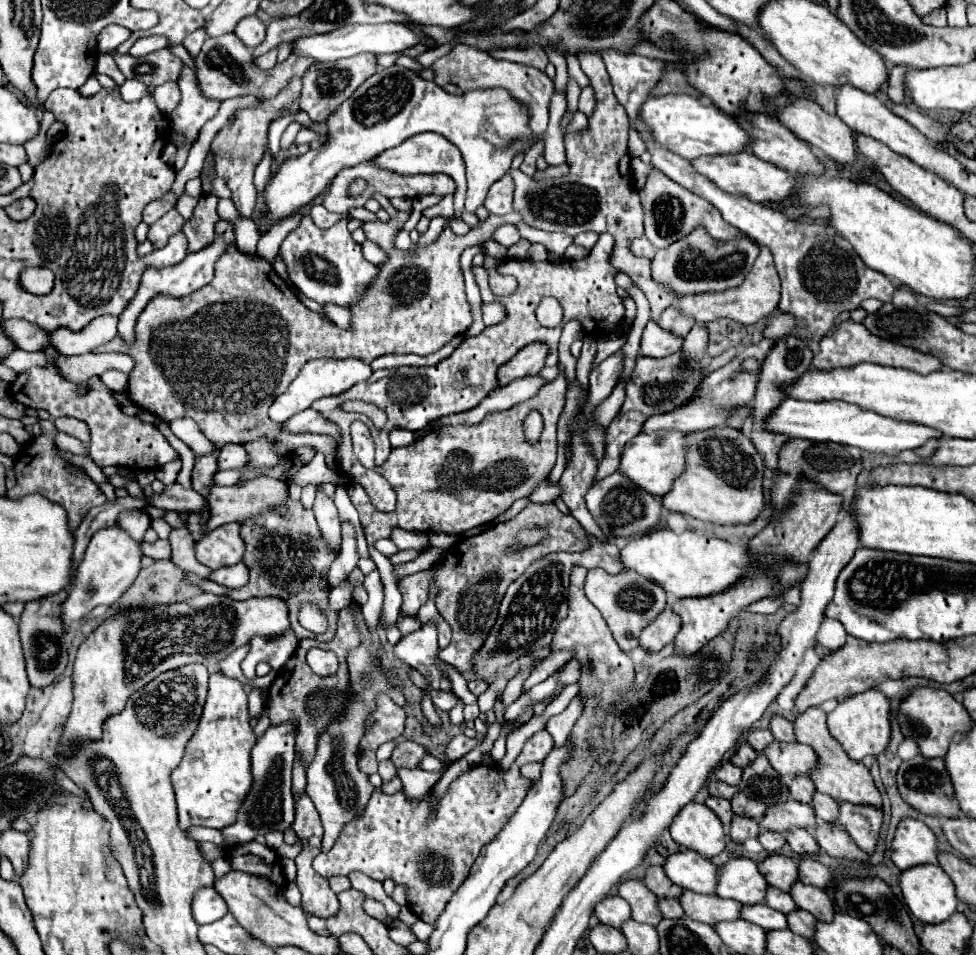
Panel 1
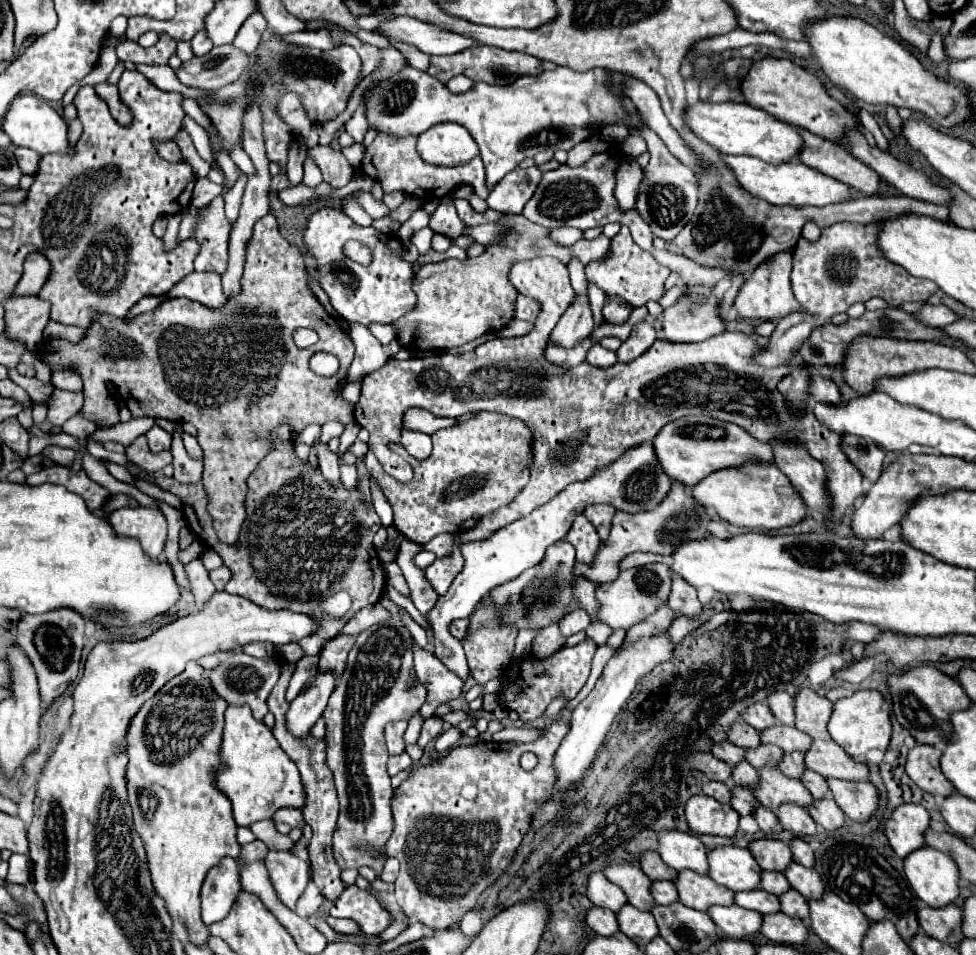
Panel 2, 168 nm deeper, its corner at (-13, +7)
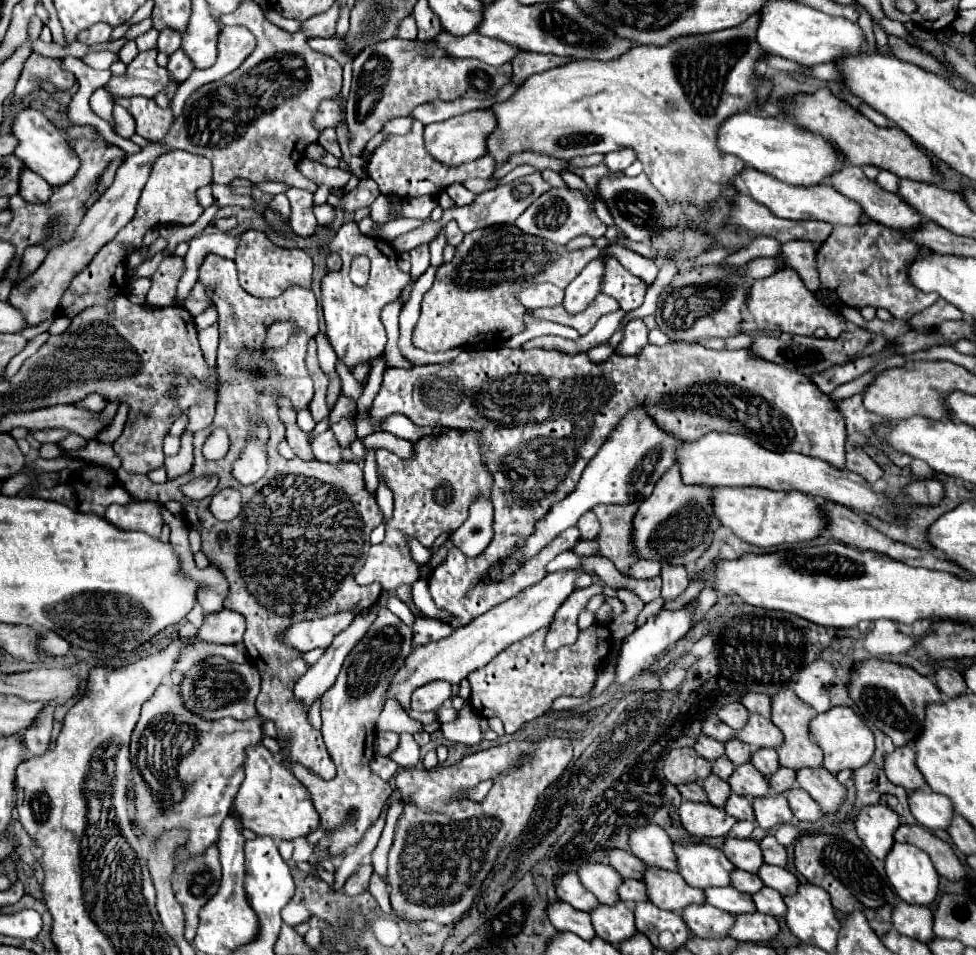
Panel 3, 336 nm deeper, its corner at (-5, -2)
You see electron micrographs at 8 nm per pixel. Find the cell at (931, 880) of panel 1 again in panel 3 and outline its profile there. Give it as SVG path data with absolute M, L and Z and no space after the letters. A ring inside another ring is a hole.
M895 844L885 858L887 876L897 896L909 904L931 906L939 894L939 874L923 850L909 844Z

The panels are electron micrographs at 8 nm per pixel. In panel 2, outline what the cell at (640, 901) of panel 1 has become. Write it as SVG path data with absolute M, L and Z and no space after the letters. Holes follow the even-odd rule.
M609 863L603 869L603 875L615 883L617 887L623 889L623 893L627 895L627 901L641 909L641 911L649 911L653 907L653 897L649 897L649 885L651 879L645 877L645 873L641 873L641 869L637 865L621 865L621 863Z

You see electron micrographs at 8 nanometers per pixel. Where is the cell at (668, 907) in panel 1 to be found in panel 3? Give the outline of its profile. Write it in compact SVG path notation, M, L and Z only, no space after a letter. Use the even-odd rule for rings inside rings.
M625 880L619 888L619 896L621 896L621 900L629 900L629 902L649 900L645 884L641 880Z

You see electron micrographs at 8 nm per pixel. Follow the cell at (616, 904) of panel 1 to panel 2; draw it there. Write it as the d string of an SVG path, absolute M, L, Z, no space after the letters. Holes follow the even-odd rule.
M591 873L589 875L589 883L587 883L587 897L593 905L597 907L605 907L611 911L619 911L625 901L625 893L621 893L621 889L617 889L613 883L605 881L603 873Z

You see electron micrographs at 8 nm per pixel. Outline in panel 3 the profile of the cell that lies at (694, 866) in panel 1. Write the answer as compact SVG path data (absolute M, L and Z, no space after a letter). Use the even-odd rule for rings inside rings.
M647 824L629 834L631 852L647 866L677 872L677 856L673 854L673 840L657 824Z

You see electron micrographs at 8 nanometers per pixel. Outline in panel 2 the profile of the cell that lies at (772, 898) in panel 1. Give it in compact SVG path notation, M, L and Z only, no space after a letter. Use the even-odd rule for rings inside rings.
M761 871L761 889L773 895L785 893L785 889L791 889L791 885L785 881L785 875L779 871Z

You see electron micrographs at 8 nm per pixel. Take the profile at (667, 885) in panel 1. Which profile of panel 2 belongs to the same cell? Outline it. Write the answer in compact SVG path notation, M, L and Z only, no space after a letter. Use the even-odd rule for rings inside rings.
M643 851L639 855L639 863L641 863L641 869L643 873L651 879L651 881L661 881L661 879L667 879L671 881L673 879L673 869L669 869L657 851Z

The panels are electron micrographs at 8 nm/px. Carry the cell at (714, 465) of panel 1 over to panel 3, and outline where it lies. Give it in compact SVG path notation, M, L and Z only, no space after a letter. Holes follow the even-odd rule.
M711 488L711 506L719 522L737 538L755 546L777 546L783 542L803 542L825 532L825 518L815 498L803 492L775 492L765 488Z

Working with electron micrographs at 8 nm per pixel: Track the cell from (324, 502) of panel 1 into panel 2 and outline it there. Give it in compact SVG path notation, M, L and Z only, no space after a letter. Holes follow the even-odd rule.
M315 439L311 447L319 459L319 469L325 475L325 479L331 483L337 483L339 481L339 457L327 447L327 443L319 439Z

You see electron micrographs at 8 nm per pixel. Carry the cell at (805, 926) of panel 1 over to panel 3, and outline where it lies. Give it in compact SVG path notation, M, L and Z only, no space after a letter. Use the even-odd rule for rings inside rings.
M763 888L757 894L753 894L753 902L757 906L757 912L769 914L773 918L783 918L785 916L785 900L783 896L773 890L773 888Z

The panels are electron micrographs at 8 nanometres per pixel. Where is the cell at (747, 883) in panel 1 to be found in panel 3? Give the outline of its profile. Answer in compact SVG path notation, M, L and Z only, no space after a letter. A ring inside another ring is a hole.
M675 844L675 854L679 862L679 874L689 886L709 888L709 886L731 886L729 874L735 870L733 862L707 844Z

